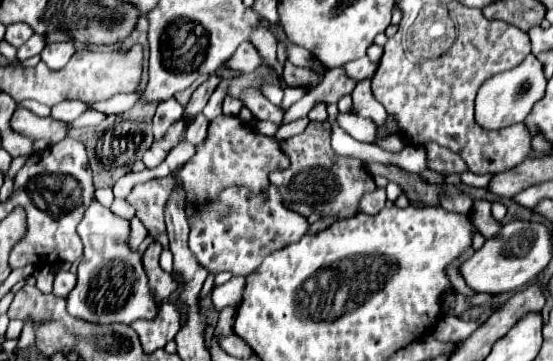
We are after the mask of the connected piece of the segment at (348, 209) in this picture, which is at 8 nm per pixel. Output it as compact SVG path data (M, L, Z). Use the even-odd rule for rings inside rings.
M309 123L301 135L289 137L283 141L281 149L289 157L291 165L279 173L271 175L271 183L277 185L279 193L283 193L283 201L287 201L287 209L295 209L295 213L309 217L311 213L319 213L321 217L335 215L341 219L357 215L357 203L363 193L375 191L375 181L369 169L355 161L347 163L343 157L337 157L331 149L331 123Z

